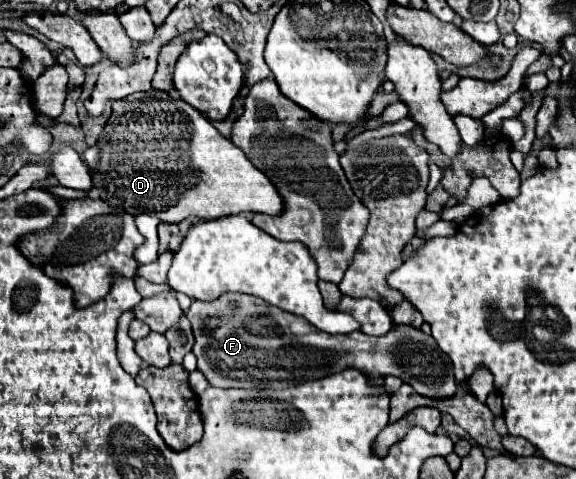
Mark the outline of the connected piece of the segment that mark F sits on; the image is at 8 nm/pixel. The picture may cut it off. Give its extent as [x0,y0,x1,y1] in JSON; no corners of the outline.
[185,291,455,399]

